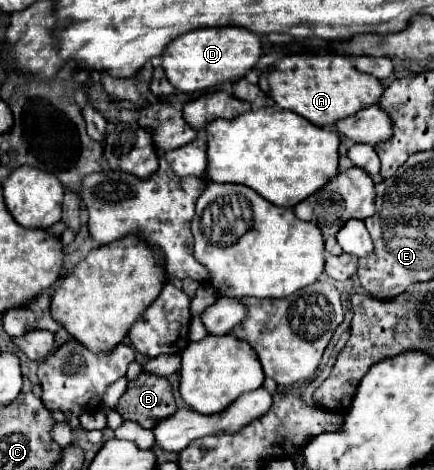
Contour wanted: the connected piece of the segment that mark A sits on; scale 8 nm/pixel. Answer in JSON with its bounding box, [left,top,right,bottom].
[259,51,385,126]

